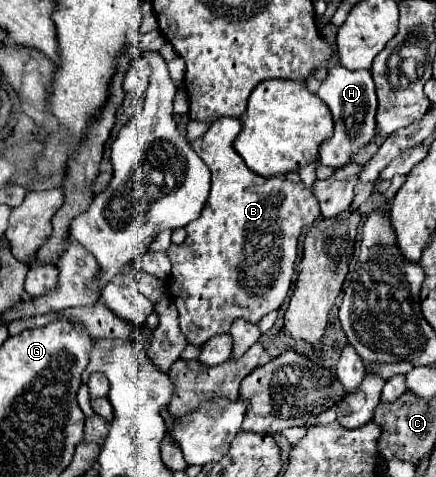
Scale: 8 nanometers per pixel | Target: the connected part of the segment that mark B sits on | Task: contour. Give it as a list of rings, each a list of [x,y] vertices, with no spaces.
[[[218,118],[218,122],[210,124],[208,132],[196,138],[190,146],[202,158],[212,174],[212,188],[208,202],[198,216],[198,220],[186,226],[186,240],[182,244],[170,244],[166,250],[172,262],[172,276],[168,280],[168,292],[172,302],[178,308],[180,332],[188,340],[188,344],[200,346],[208,338],[216,334],[226,334],[230,324],[238,318],[248,322],[260,322],[272,310],[278,310],[292,286],[294,280],[294,264],[298,258],[298,238],[304,226],[314,224],[320,216],[318,202],[312,192],[302,184],[294,184],[288,178],[258,178],[232,148],[234,138],[242,130],[238,118]]]

